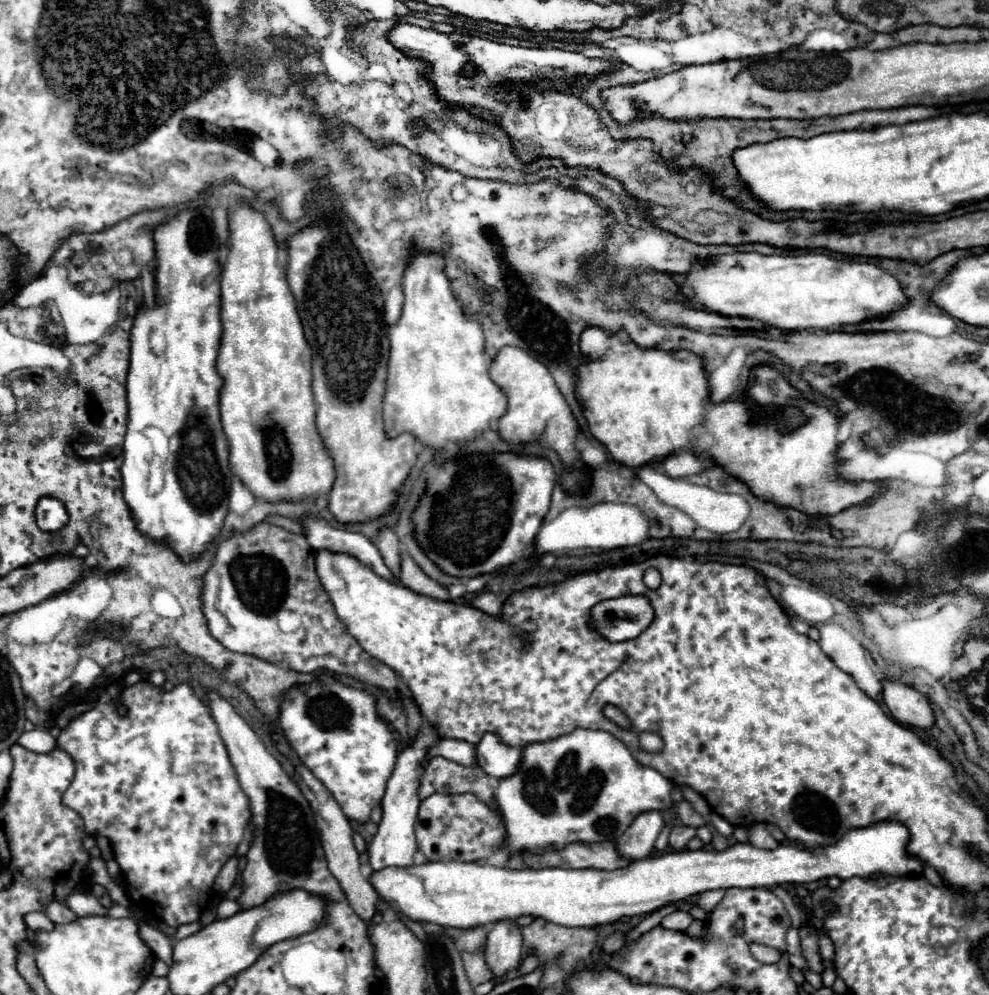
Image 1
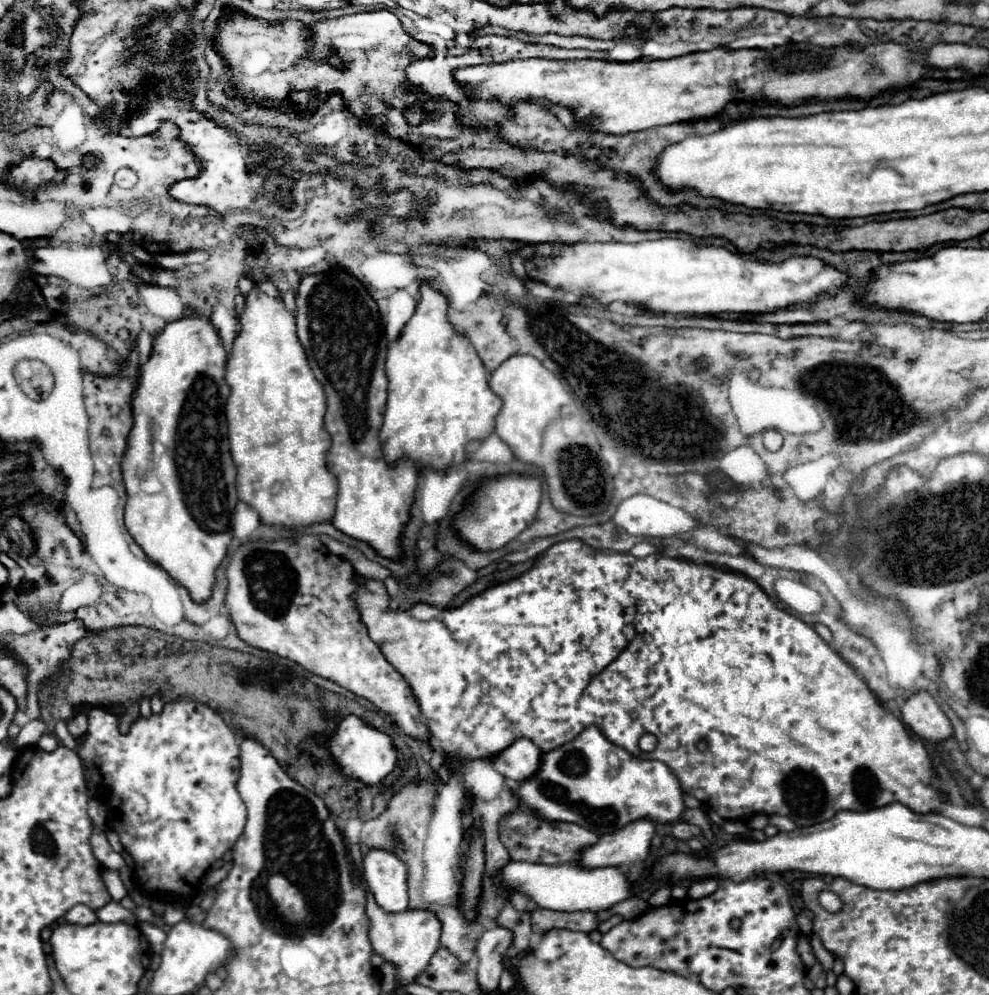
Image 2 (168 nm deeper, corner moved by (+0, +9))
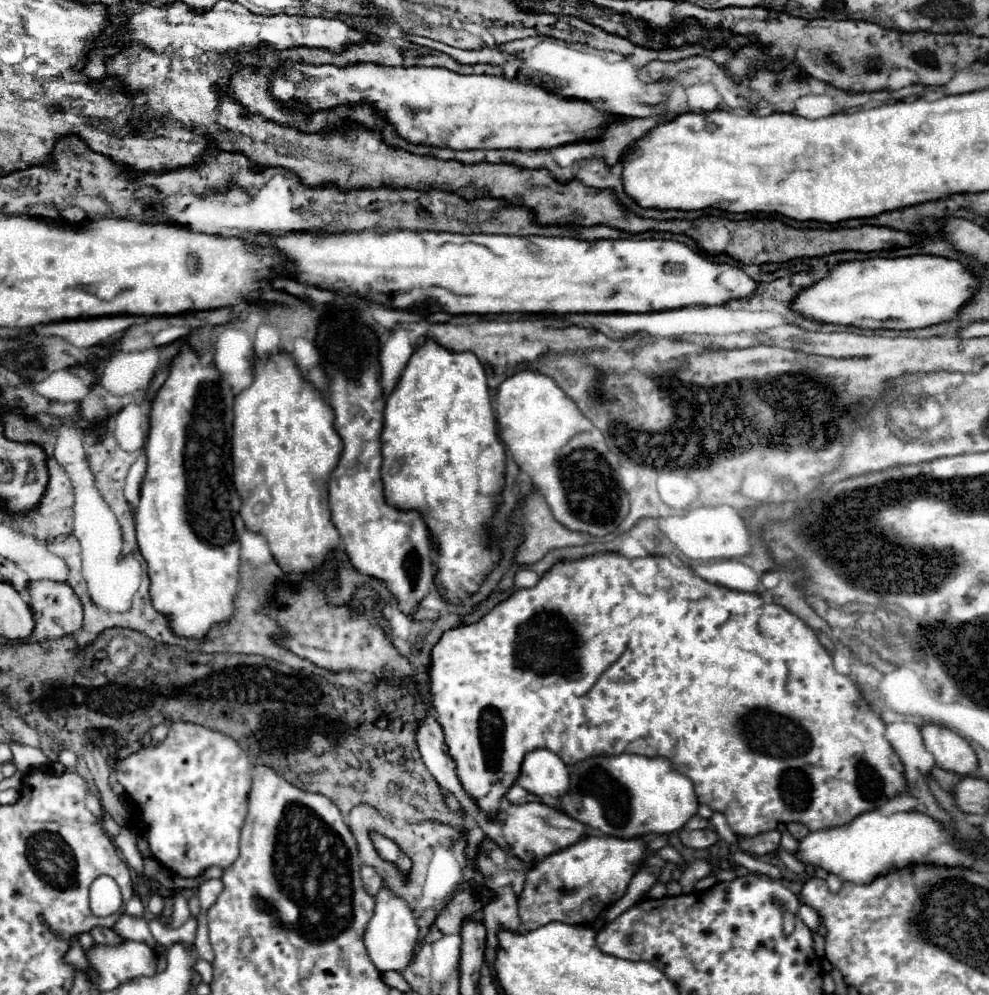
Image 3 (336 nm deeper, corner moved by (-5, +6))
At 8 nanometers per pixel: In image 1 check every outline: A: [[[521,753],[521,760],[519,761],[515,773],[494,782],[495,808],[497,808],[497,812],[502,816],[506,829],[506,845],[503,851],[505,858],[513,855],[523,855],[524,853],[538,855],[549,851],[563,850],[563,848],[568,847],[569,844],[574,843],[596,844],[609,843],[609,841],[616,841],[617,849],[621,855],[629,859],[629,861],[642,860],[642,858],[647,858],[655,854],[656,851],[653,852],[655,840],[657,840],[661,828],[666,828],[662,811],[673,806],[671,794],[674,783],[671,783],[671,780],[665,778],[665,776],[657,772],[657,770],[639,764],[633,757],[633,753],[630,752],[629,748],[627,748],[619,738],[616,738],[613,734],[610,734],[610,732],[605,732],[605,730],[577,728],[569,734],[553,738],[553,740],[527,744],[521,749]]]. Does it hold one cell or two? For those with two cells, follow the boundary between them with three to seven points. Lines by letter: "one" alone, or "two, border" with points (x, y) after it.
A: two, border (661, 811), (658, 809), (641, 811), (615, 840)

